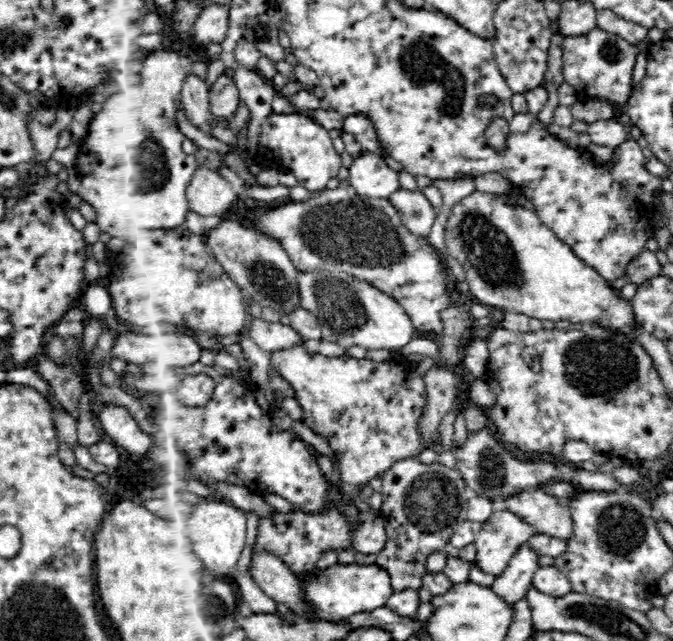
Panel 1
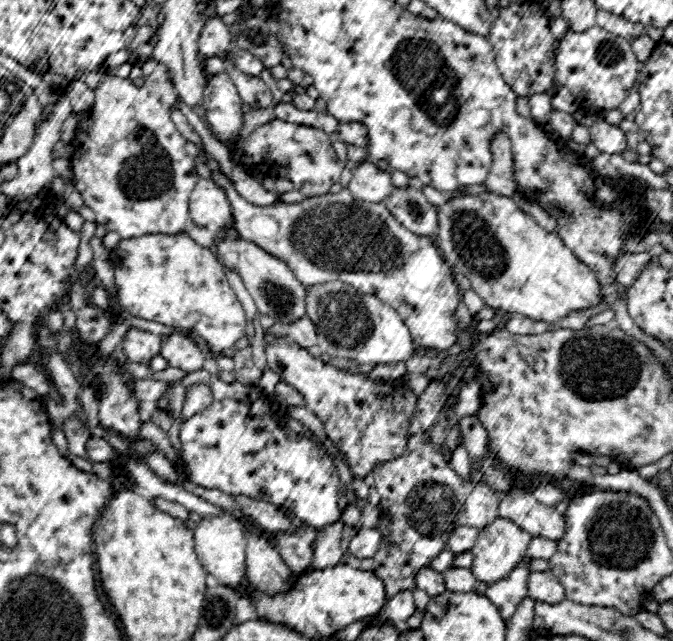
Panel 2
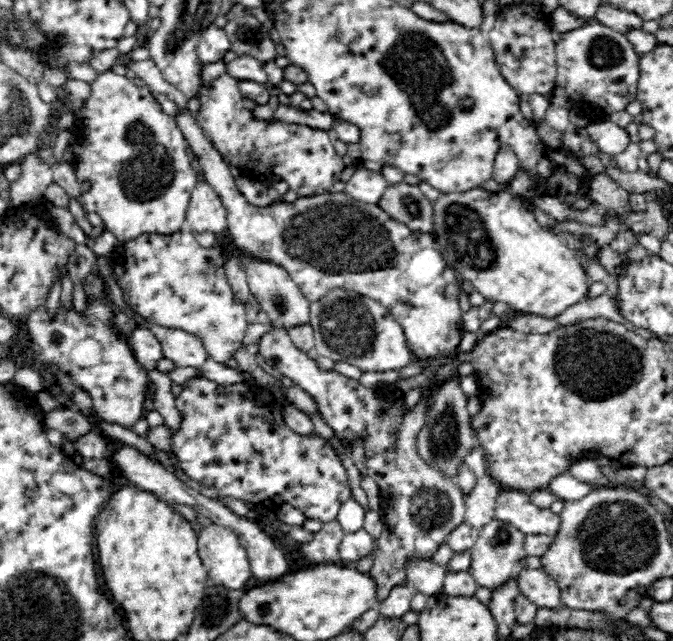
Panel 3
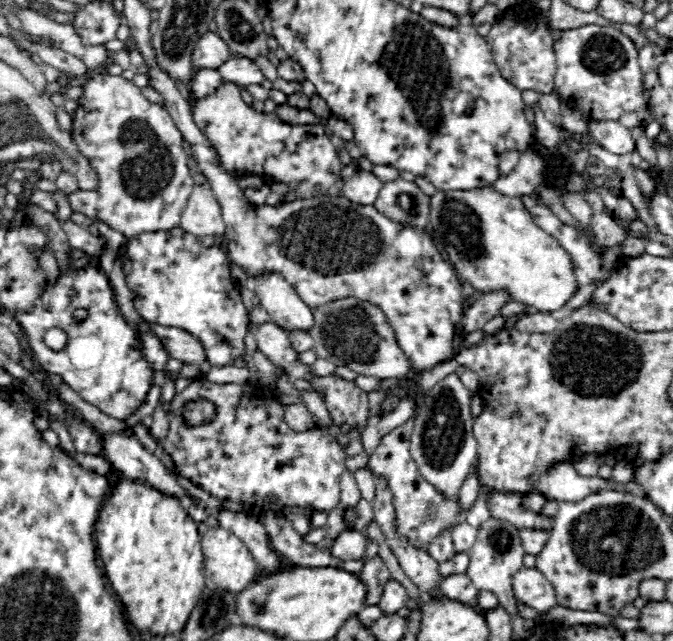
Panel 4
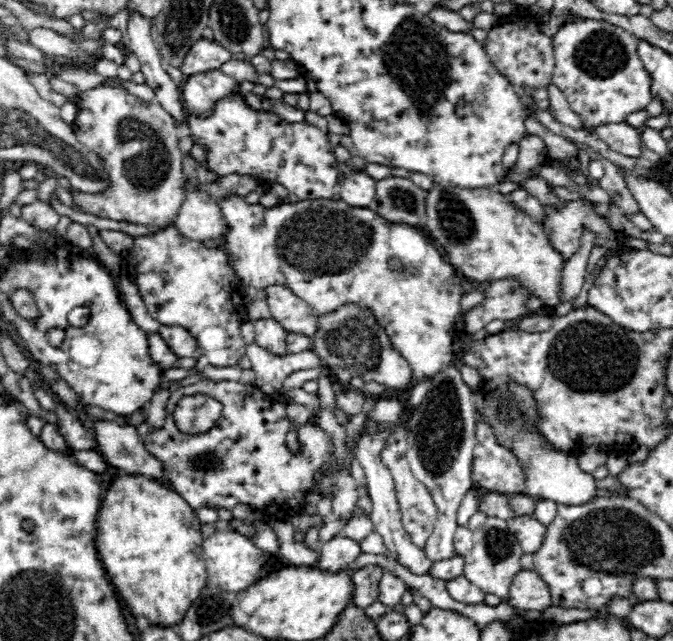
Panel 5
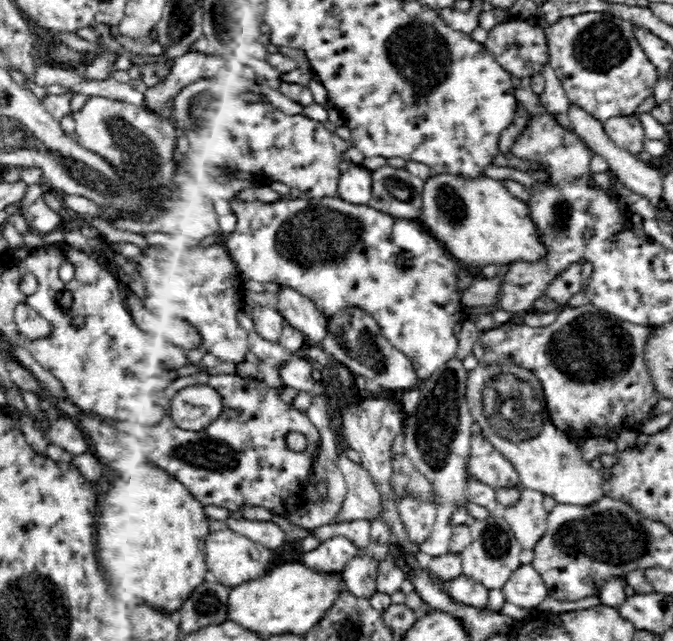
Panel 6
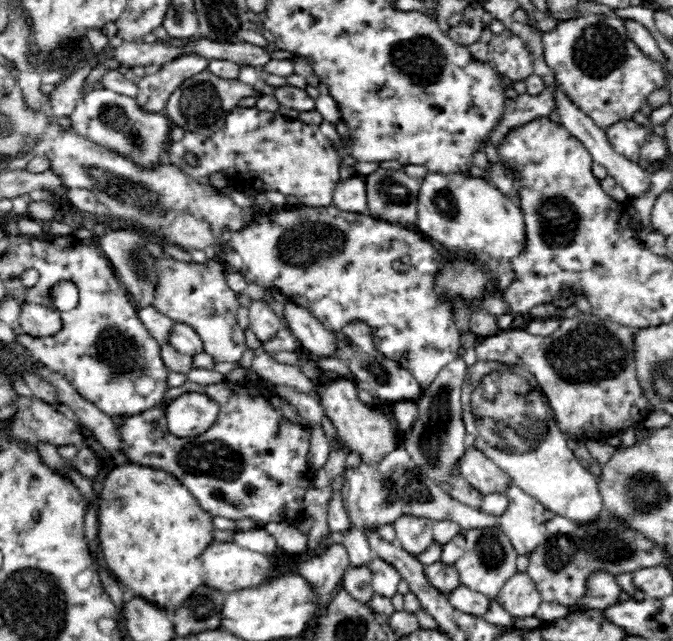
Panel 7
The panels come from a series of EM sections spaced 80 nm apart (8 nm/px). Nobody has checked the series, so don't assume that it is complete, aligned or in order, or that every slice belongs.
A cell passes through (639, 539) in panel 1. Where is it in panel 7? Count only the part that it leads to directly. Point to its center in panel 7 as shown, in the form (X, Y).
(560, 566)

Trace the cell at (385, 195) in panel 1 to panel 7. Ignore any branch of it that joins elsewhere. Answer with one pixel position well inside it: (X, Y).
(351, 195)

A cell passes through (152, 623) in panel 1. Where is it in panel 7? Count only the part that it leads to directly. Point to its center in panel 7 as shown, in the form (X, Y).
(154, 534)

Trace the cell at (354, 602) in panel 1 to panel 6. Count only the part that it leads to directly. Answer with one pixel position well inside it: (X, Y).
(291, 600)

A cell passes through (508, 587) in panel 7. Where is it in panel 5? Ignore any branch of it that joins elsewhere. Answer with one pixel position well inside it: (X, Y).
(529, 592)

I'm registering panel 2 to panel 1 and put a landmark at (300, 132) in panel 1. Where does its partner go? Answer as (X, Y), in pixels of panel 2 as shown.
(301, 137)

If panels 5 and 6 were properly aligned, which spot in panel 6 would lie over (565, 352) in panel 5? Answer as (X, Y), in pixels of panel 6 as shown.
(566, 346)

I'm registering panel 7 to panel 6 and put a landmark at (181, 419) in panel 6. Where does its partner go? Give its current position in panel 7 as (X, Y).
(180, 425)

